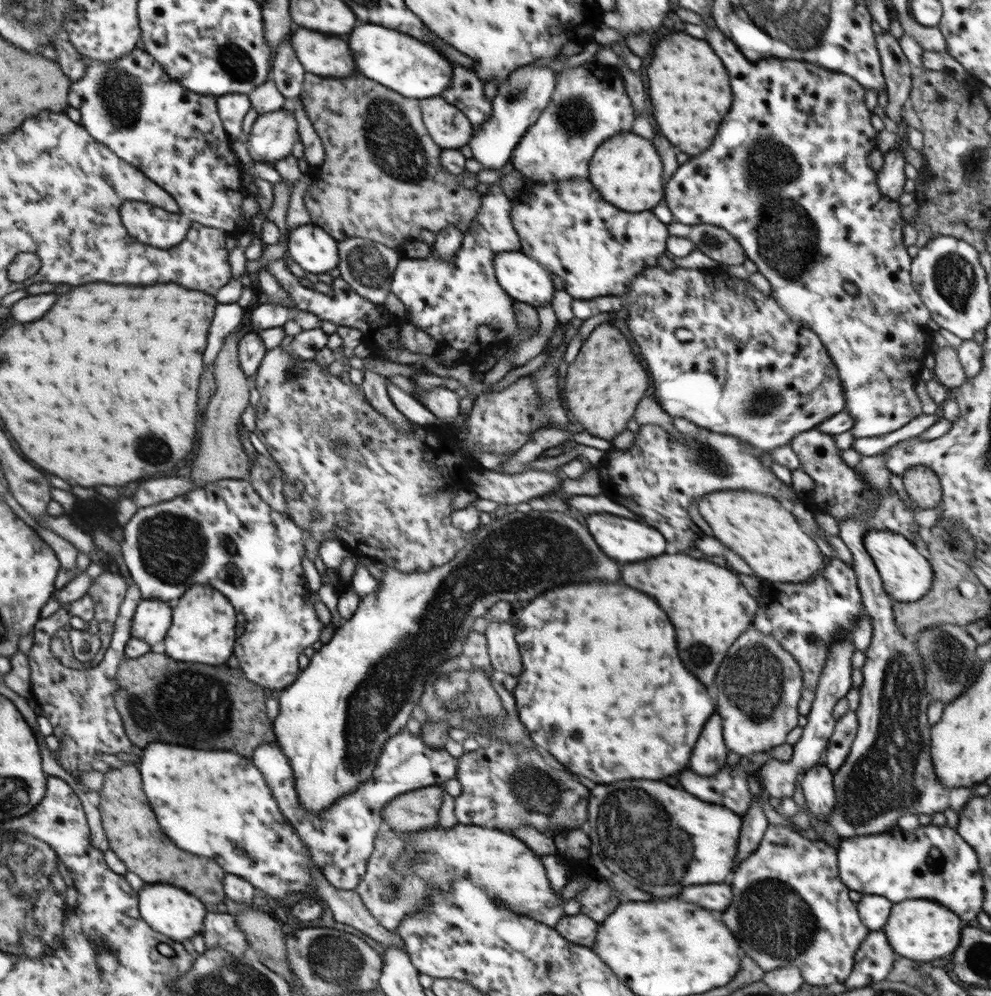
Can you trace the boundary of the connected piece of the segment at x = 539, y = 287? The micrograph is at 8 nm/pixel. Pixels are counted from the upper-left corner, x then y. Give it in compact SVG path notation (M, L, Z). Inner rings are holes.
M520 251L500 252L494 258L497 282L514 301L535 309L551 305L555 288L546 268Z

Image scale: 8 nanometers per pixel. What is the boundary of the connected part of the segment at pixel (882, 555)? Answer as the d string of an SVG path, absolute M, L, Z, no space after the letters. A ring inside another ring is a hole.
M870 530L866 532L863 544L878 569L884 590L893 601L913 603L930 591L934 581L932 564L905 536L888 530Z

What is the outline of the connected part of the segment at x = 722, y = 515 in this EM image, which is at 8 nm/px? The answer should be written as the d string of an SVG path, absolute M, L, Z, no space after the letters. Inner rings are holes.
M744 490L712 492L698 501L698 510L710 524L714 536L742 556L756 576L768 582L806 582L824 566L824 555L816 542L802 532L796 518L772 496Z

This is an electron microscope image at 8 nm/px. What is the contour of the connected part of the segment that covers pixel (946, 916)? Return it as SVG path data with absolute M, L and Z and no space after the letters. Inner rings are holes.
M906 899L893 903L887 922L882 931L888 936L888 942L892 944L892 948L902 956L920 960L920 962L936 960L940 956L952 954L958 948L962 928L966 926L966 922L954 911L928 899Z

